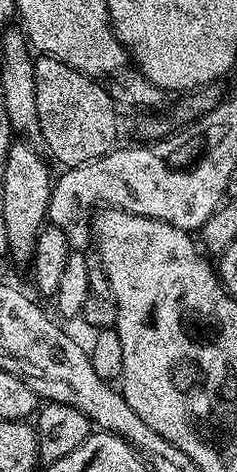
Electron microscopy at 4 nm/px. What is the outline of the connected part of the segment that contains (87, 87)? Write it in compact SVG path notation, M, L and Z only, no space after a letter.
M41 56L36 59L33 63L34 68L34 82L35 82L35 104L38 105L38 118L39 124L42 130L42 140L44 149L49 149L59 161L62 162L62 167L72 168L74 166L82 166L85 162L94 162L96 158L102 158L104 154L109 153L110 150L114 149L115 143L113 142L117 138L117 112L118 107L114 105L111 96L108 94L104 85L97 83L100 81L94 80L90 75L80 74L75 68L71 68L67 64L63 64L59 60L50 58L48 56Z

